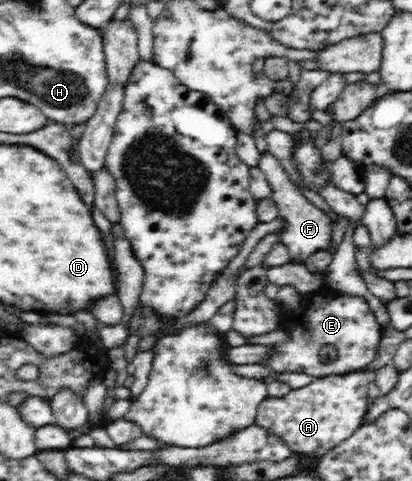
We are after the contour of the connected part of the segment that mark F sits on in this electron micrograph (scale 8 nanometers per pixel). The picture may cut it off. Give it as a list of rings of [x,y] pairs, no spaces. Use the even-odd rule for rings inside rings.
[[[268,150],[261,152],[259,168],[269,181],[272,200],[279,210],[279,217],[288,222],[288,228],[279,234],[279,241],[288,248],[289,261],[297,261],[297,263],[301,261],[304,264],[311,254],[325,249],[333,251],[334,254],[339,247],[335,247],[331,241],[335,233],[333,232],[335,222],[324,211],[303,197],[301,189],[289,180],[289,175],[281,163]]]

